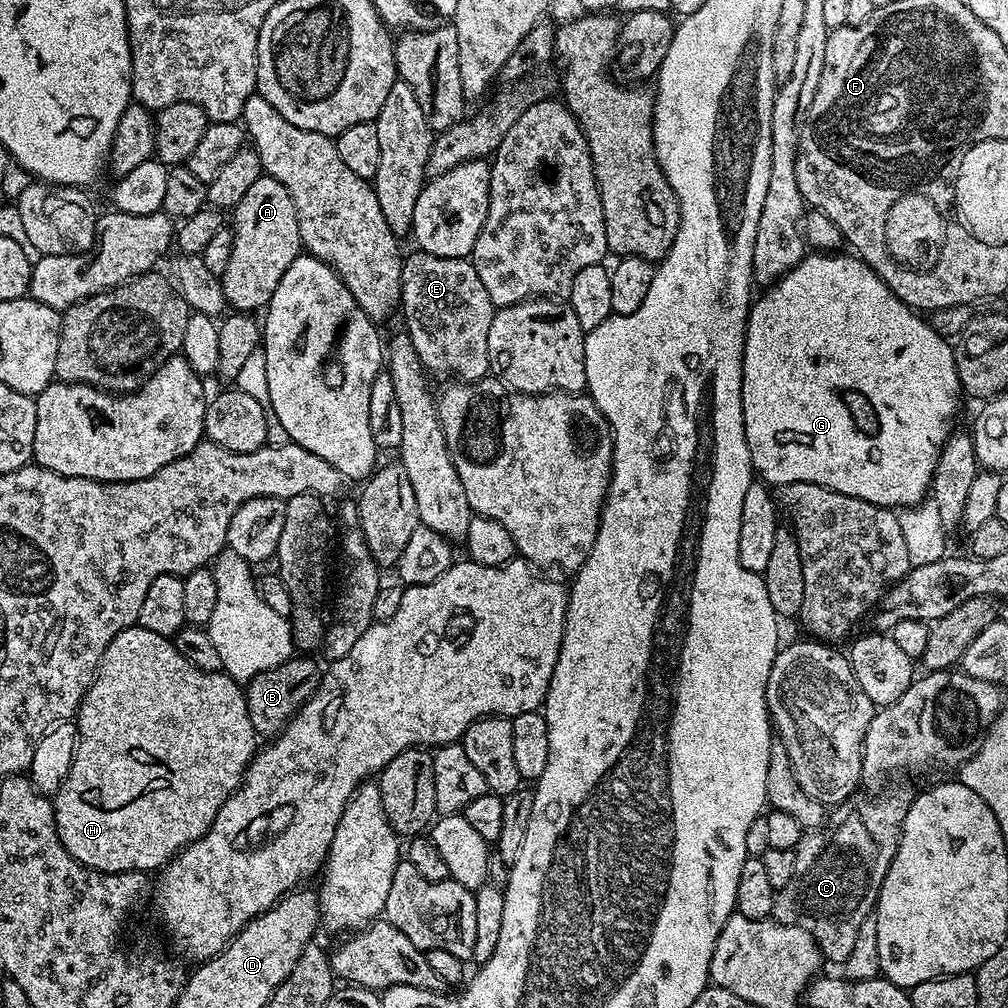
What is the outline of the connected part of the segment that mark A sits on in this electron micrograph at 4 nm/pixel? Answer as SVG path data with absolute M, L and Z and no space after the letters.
M262 174L258 182L254 182L254 186L246 190L242 202L238 202L231 216L230 227L234 238L234 250L230 252L229 265L220 275L220 285L229 309L252 314L257 311L255 308L267 309L274 290L278 290L278 282L282 282L282 274L286 274L290 262L294 262L296 257L301 255L298 214L294 210L294 198L290 198L290 190L286 190L286 186L282 186L282 182L278 182L273 176Z

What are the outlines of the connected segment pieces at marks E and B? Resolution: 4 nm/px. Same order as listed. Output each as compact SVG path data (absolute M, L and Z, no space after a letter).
M415 250L416 252L407 253L404 256L404 265L402 266L402 270L400 271L400 308L402 309L402 313L404 312L404 324L403 327L406 329L408 337L410 338L410 342L414 342L414 350L418 354L418 358L424 364L425 369L429 373L437 372L440 376L452 376L448 378L455 378L460 382L471 382L473 380L482 380L485 379L489 375L490 369L488 367L488 347L486 346L486 342L490 339L490 322L492 321L492 313L494 311L494 305L492 299L490 298L490 294L486 294L486 286L482 286L482 278L478 278L478 270L474 270L474 266L472 265L471 259L465 258L463 256L459 256L458 258L446 258L445 256L435 256L434 254L430 254L429 252L425 252L423 250Z
M293 655L291 660L282 662L247 681L244 688L246 710L250 710L250 722L261 737L275 738L279 736L280 731L288 725L288 721L296 715L298 709L318 690L322 668L308 656L311 655Z

